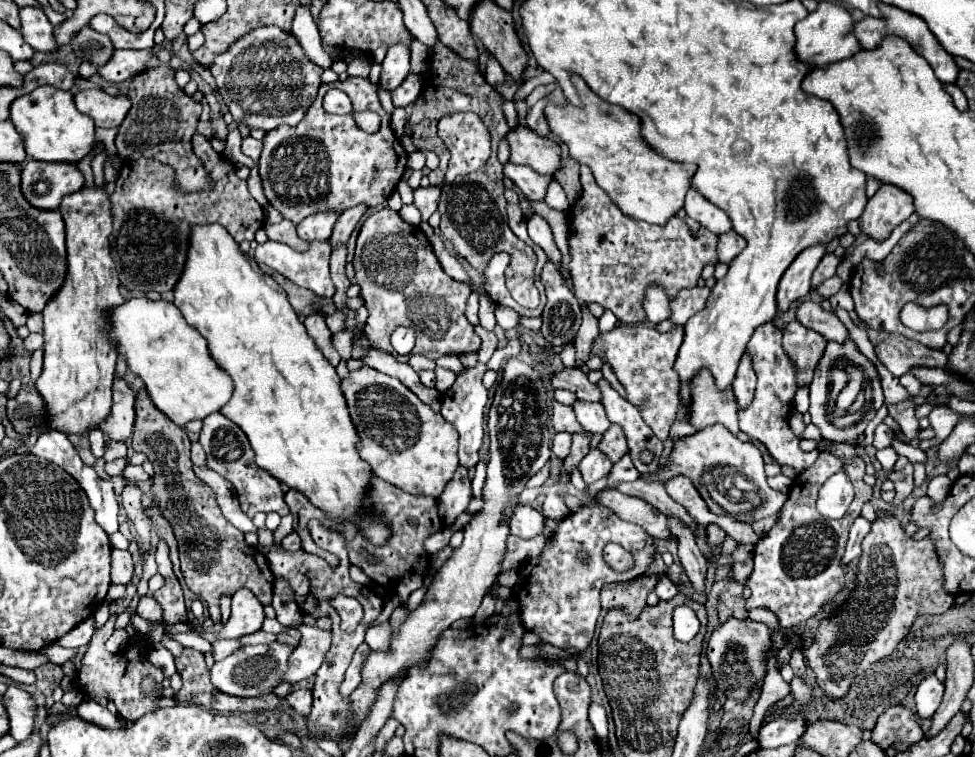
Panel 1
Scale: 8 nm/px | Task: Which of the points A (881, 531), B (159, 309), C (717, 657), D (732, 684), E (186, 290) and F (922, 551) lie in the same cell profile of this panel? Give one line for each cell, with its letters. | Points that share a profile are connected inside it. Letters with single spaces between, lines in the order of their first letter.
A F
B
C D
E

